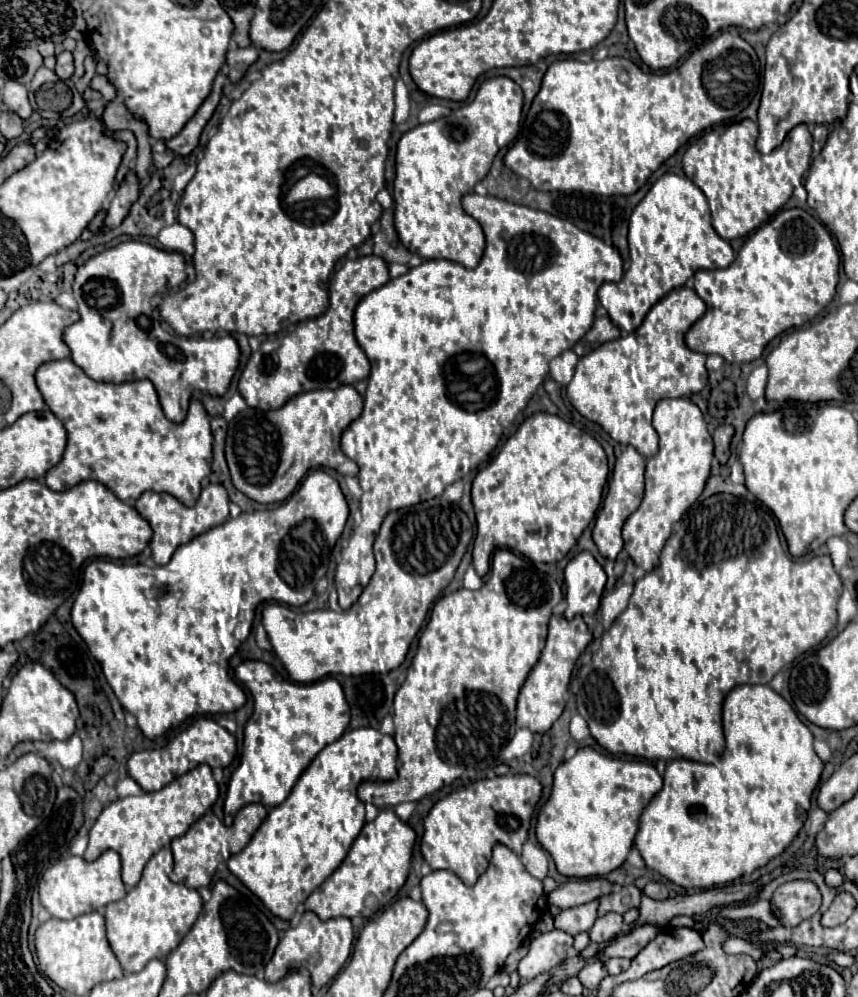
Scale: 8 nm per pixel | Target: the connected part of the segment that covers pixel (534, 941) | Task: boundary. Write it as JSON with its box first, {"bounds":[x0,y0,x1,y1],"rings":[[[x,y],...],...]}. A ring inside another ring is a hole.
{"bounds":[517,930,573,980],"rings":[[[563,930],[543,932],[531,938],[529,952],[519,962],[519,968],[517,968],[519,976],[523,980],[533,980],[537,974],[553,970],[565,960],[571,946],[573,946],[573,936],[565,934]]]}

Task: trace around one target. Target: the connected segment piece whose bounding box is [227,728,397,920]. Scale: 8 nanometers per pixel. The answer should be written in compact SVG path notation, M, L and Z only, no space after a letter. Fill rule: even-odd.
M375 728L347 730L339 740L327 744L307 766L307 770L295 782L285 802L271 808L259 830L249 844L227 860L229 870L255 894L259 900L279 918L291 920L295 908L307 900L307 896L321 886L343 862L353 840L365 824L365 806L357 798L357 786L363 780L393 780L397 776L397 746L393 736L381 734Z

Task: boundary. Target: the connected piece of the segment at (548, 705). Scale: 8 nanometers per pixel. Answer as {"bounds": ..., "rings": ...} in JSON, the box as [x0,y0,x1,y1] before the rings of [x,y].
{"bounds":[517,616,591,734],"rings":[[[563,616],[551,618],[547,644],[539,656],[539,662],[533,666],[527,680],[523,682],[517,698],[517,726],[529,728],[535,734],[543,734],[553,726],[553,722],[561,716],[565,708],[565,694],[569,688],[573,664],[589,642],[591,642],[591,632],[581,616],[575,616],[573,620],[565,620]]]}

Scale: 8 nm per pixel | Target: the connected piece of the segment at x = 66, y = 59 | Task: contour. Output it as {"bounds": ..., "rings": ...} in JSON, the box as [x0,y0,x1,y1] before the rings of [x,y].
{"bounds":[55,50,73,80],"rings":[[[63,50],[63,52],[57,56],[55,74],[57,74],[61,80],[69,80],[69,78],[73,78],[73,54],[71,54],[71,52]]]}

